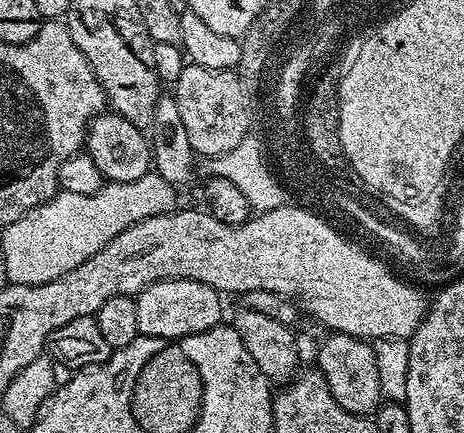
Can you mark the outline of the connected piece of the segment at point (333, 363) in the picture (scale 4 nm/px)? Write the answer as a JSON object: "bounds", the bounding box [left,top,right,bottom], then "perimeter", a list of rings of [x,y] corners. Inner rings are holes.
{"bounds":[314,333,381,417],"perimeter":[[[345,333],[328,335],[316,353],[314,365],[326,379],[326,387],[330,387],[330,395],[334,395],[338,407],[359,417],[368,417],[375,414],[381,406],[378,359],[375,348],[365,338]]]}

